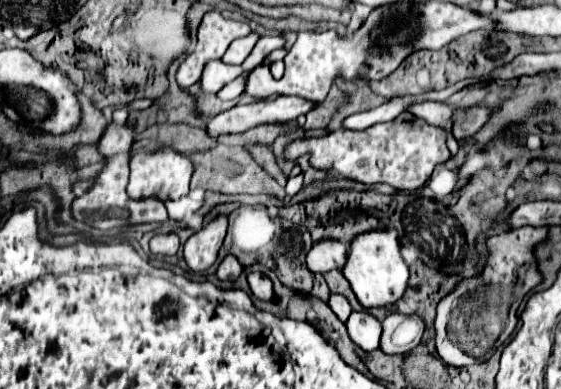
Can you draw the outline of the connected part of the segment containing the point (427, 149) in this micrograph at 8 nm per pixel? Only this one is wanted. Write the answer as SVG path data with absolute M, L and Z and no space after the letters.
M400 113L394 121L378 123L364 131L338 129L326 137L302 137L286 145L282 157L284 161L296 163L304 153L310 155L310 165L322 169L324 173L336 171L342 177L354 179L364 185L386 183L396 191L416 191L434 173L436 165L446 163L452 155L446 147L448 133L442 127L428 125L424 119L412 113Z

